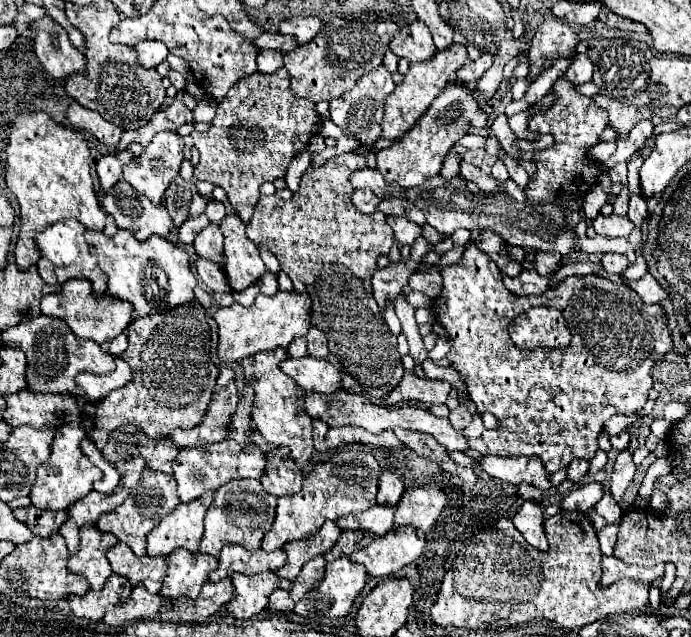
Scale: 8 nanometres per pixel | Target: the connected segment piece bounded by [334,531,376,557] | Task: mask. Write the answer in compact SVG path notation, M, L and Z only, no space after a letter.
M344 531L344 533L340 535L338 545L334 547L334 549L338 549L338 557L342 557L342 555L350 555L350 553L354 553L354 551L358 551L358 549L368 547L370 543L362 545L362 537L364 539L375 539L376 535L364 533L364 531Z

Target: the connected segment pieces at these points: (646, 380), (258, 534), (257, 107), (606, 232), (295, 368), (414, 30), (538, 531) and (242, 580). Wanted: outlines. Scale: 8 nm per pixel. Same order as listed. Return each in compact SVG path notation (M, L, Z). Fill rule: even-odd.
M474 243L466 247L456 265L442 269L444 287L436 305L436 317L452 339L452 349L446 355L452 367L466 383L468 395L474 401L478 413L464 429L464 437L470 449L482 455L524 455L538 457L548 475L568 467L574 459L592 459L598 449L598 435L604 421L612 415L630 415L644 407L648 391L652 389L652 365L672 349L668 319L660 305L646 305L636 291L614 285L608 279L596 275L576 275L564 279L556 289L548 289L534 297L516 297L504 283L496 263L484 255ZM530 307L554 307L560 309L572 331L572 343L566 349L518 349L510 335L510 319L518 317ZM482 413L492 413L498 419L496 429L486 429Z
M240 479L226 483L224 487L220 487L220 491L216 491L208 515L204 519L204 535L202 535L200 551L218 557L222 547L228 543L240 545L248 551L258 551L264 533L274 523L274 515L276 515L276 497L268 495L260 481Z
M284 67L272 75L252 73L228 91L206 133L190 133L194 147L200 151L194 175L200 181L212 181L226 189L230 205L242 223L248 223L260 199L260 185L284 177L290 161L308 147L310 137L318 133L320 125L322 119L314 111L314 103L292 95L290 77ZM272 79L276 79L280 87L272 87Z
M598 215L592 225L594 225L596 233L604 235L604 237L628 237L630 231L634 229L634 225L630 223L628 217L618 217L618 215L610 215L610 217Z
M288 357L280 363L280 369L290 375L304 391L316 391L316 393L332 393L340 387L342 371L328 363L326 359L316 357Z
M414 21L412 25L404 25L390 41L390 51L398 57L408 59L410 63L422 63L432 59L436 53L432 35L424 21Z
M524 501L520 511L512 517L512 523L522 533L526 543L530 543L532 547L536 547L540 551L546 551L548 549L548 541L544 537L542 513L544 513L542 505L538 505L538 503L526 503Z
M266 571L260 575L232 575L234 599L226 605L226 611L234 619L252 619L262 613L268 605L268 597L274 589L290 589L292 581L276 577L276 573Z

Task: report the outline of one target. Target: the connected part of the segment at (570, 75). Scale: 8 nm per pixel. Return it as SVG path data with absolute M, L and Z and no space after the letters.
M580 53L580 57L576 57L576 61L568 67L566 79L574 85L582 85L582 83L592 81L592 61L584 53Z

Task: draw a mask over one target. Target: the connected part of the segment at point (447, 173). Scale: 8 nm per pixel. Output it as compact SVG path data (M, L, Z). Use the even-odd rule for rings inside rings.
M451 148L445 156L442 169L440 169L440 177L452 179L452 177L458 175L458 156L455 148Z

